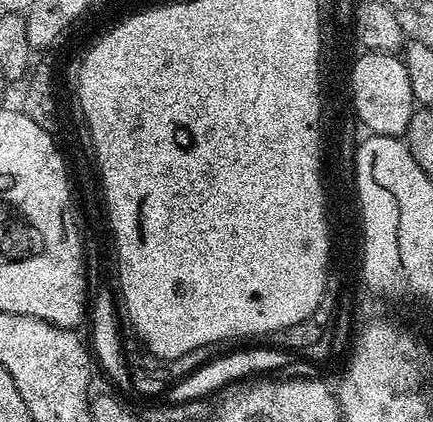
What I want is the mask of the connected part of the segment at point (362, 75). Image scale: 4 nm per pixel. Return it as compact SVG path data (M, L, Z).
M359 53L359 58L352 62L348 84L352 105L362 110L359 123L370 130L371 135L379 134L389 138L405 135L408 120L412 120L416 103L412 96L412 84L408 80L408 68L398 54Z

